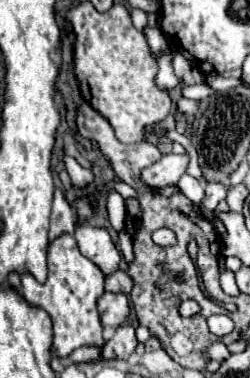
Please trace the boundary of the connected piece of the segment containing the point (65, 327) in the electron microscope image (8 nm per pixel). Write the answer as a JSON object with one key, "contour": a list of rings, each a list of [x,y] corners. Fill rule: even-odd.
{"contour":[[[60,235],[48,245],[48,279],[38,283],[30,273],[22,273],[22,297],[42,307],[54,323],[54,343],[52,353],[56,357],[68,357],[74,349],[82,345],[104,345],[102,323],[96,311],[96,299],[104,293],[104,273],[80,253],[78,243],[72,235]]]}

